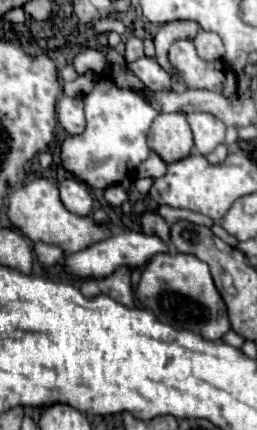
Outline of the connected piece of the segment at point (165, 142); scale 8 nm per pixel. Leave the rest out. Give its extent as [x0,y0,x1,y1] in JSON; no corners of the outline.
[149,114,193,164]

